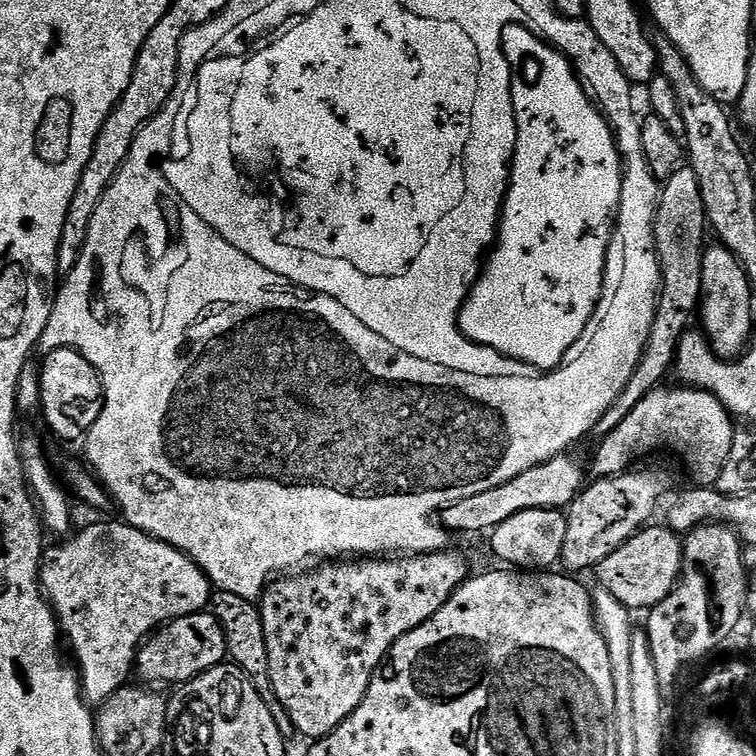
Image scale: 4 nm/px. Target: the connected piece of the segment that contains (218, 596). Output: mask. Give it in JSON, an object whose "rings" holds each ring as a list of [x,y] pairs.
{"rings":[[[216,590],[212,593],[210,611],[224,631],[224,638],[228,647],[227,659],[248,677],[254,686],[254,690],[258,690],[258,694],[262,698],[262,702],[266,702],[270,714],[274,714],[274,722],[278,722],[280,731],[285,734],[291,733],[293,726],[288,720],[284,708],[278,702],[270,682],[270,674],[268,673],[270,658],[266,654],[266,630],[262,630],[259,607],[246,598],[238,598],[236,594]]]}

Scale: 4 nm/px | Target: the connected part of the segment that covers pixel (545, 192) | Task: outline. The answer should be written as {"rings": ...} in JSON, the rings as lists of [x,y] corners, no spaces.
{"rings":[[[523,23],[505,26],[500,35],[500,46],[504,50],[504,56],[508,59],[510,95],[514,106],[514,118],[516,119],[516,146],[510,165],[510,187],[504,198],[504,207],[500,214],[498,235],[494,241],[494,247],[487,253],[480,270],[480,276],[472,285],[472,289],[468,291],[464,305],[460,307],[458,323],[460,333],[466,339],[473,340],[475,344],[481,344],[484,348],[493,348],[498,354],[508,356],[511,360],[520,360],[523,364],[527,364],[529,369],[545,373],[553,371],[565,363],[569,353],[581,343],[586,326],[592,315],[596,313],[596,304],[602,294],[606,250],[612,237],[612,230],[616,222],[616,211],[620,201],[622,165],[620,163],[620,152],[616,149],[616,137],[612,134],[612,127],[600,113],[599,108],[592,103],[588,93],[580,85],[580,79],[576,77],[576,73],[573,72],[571,64],[568,63],[568,59],[564,55],[556,51],[551,44],[541,40],[531,27],[525,26]]]}

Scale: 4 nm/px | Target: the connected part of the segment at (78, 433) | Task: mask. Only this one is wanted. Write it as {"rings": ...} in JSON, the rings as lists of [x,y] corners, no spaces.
{"rings":[[[59,348],[53,352],[43,353],[39,361],[40,369],[40,412],[44,420],[48,423],[48,428],[60,440],[77,440],[83,441],[87,437],[88,431],[98,422],[98,414],[104,408],[104,387],[100,381],[100,375],[78,354],[73,348]]]}

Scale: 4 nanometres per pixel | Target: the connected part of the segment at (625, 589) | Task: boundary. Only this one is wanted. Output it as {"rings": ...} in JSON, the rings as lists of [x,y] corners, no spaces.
{"rings":[[[667,526],[652,527],[641,528],[595,569],[594,575],[600,579],[601,586],[609,592],[605,593],[619,604],[621,609],[650,610],[658,606],[658,602],[662,602],[670,594],[670,590],[674,590],[676,579],[680,577],[680,567],[684,561],[681,537]]]}

